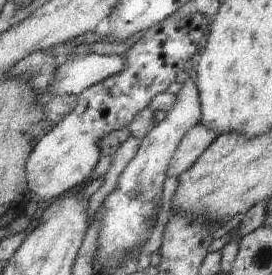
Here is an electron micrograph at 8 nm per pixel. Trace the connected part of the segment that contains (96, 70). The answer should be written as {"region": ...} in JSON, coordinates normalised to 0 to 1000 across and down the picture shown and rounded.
{"region":[[[265,193],[206,247],[176,349],[294,345],[313,324],[434,273],[463,225],[445,200],[360,200]]]}

